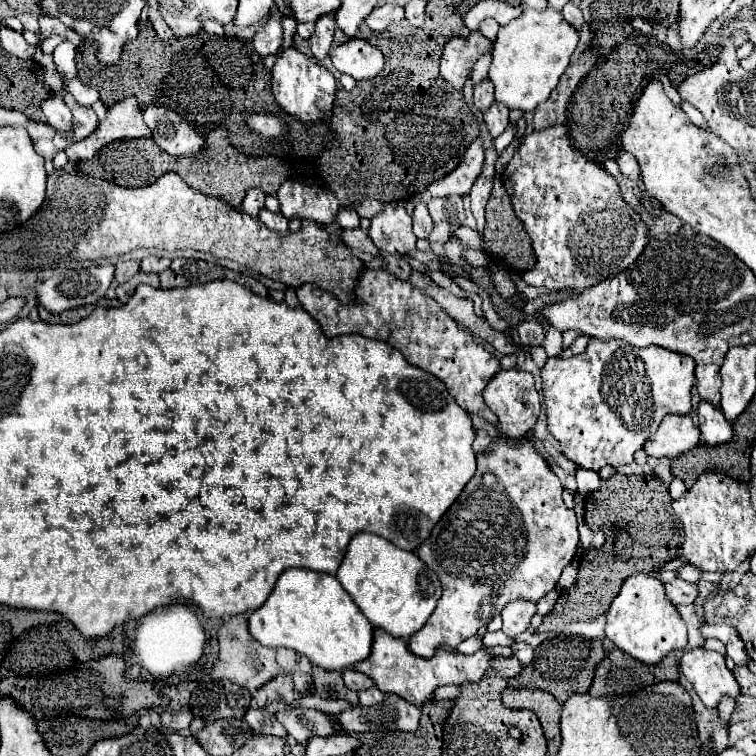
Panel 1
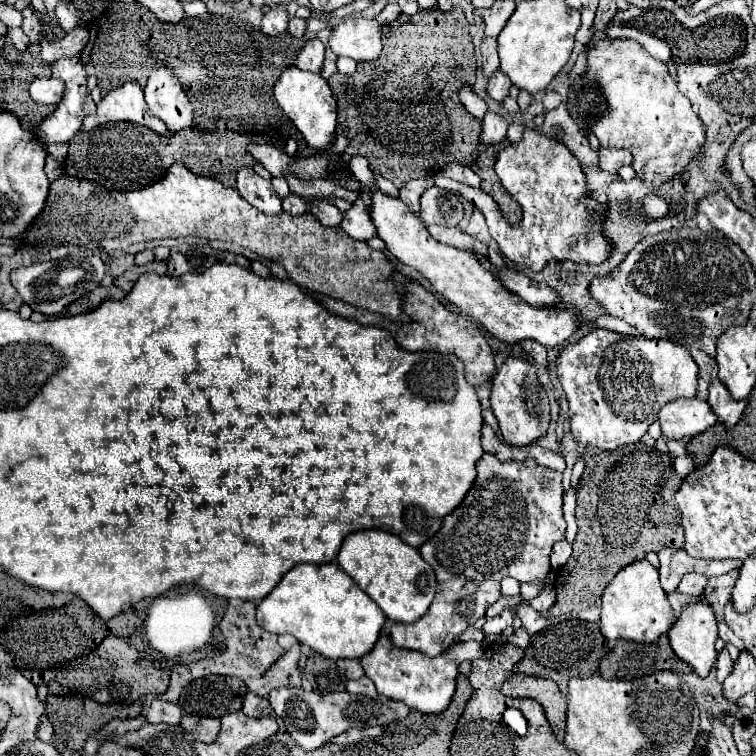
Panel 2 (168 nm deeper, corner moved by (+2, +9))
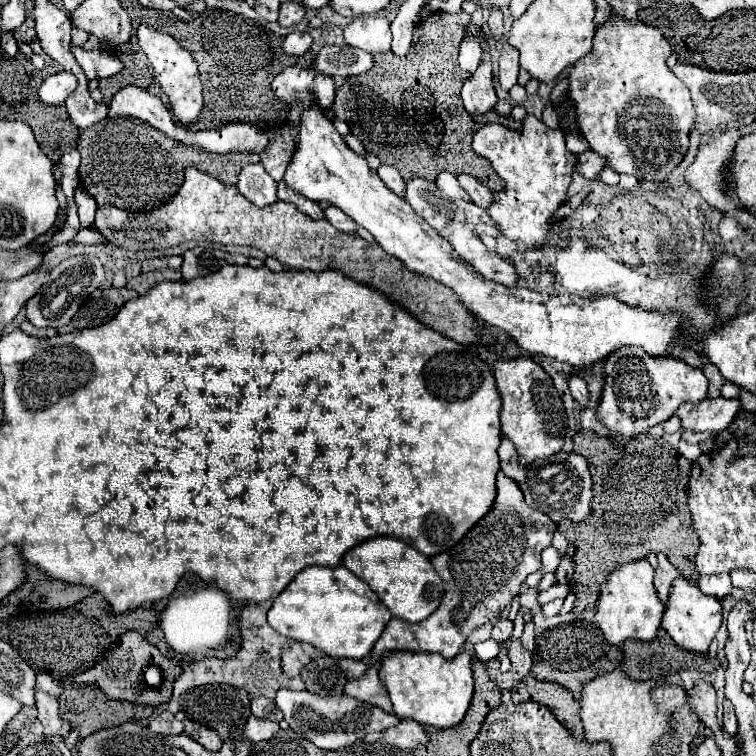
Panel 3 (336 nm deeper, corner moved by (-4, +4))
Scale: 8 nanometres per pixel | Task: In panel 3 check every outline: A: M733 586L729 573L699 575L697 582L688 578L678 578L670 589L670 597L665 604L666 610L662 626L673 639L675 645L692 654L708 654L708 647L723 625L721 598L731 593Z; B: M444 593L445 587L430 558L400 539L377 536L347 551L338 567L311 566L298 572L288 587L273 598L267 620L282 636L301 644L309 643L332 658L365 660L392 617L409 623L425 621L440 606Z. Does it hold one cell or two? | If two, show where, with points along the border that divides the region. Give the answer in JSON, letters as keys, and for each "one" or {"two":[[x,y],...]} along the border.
{"A":{"two":[[695,582],[706,595],[720,598]]},"B":{"two":[[342,564],[368,585],[393,616]]}}

